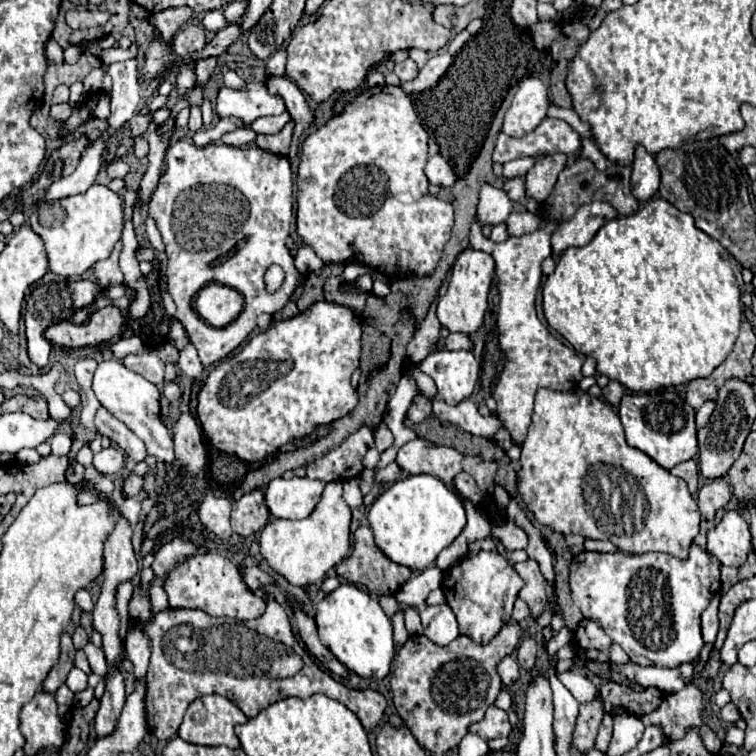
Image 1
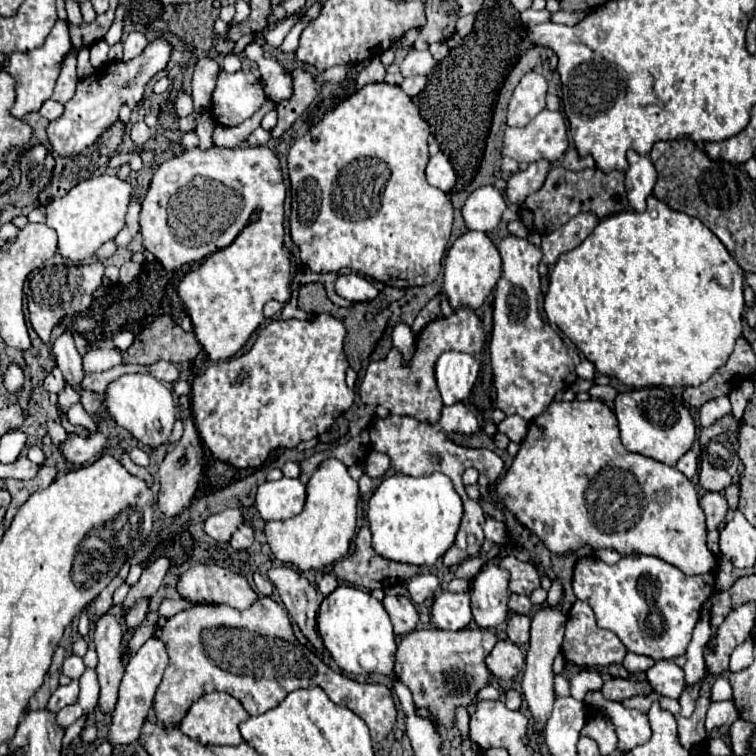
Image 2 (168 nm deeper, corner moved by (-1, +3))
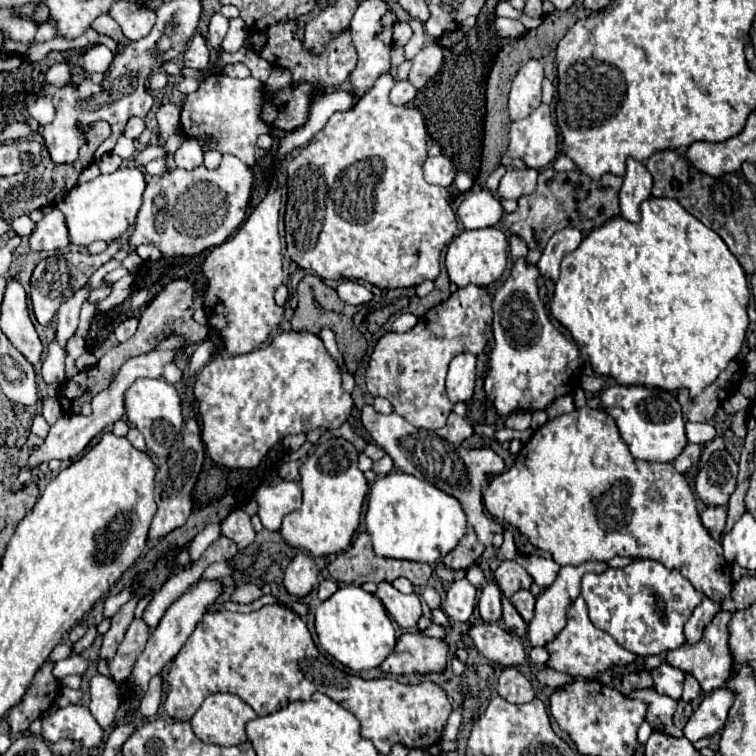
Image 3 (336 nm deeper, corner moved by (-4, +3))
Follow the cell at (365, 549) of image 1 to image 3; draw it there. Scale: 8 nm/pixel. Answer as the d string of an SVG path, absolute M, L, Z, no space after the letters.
M359 532L357 538L351 542L351 546L339 554L329 566L329 574L337 580L337 582L345 582L345 584L357 584L363 586L365 582L393 582L399 576L405 576L413 586L425 586L431 580L431 566L429 564L421 564L421 562L411 562L411 560L393 560L393 558L379 558L375 556L373 548L371 548L371 538L367 532Z

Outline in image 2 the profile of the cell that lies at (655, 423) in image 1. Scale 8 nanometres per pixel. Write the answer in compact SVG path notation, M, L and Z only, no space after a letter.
M640 388L620 392L614 400L614 414L620 426L620 440L628 452L654 458L674 466L696 438L696 426L688 406L682 402L682 388Z

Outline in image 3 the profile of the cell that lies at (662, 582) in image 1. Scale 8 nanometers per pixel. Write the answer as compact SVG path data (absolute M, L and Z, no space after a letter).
M635 558L625 568L607 568L601 574L595 572L585 574L581 596L589 606L589 618L593 626L611 634L623 648L631 650L637 656L665 654L669 650L677 650L677 646L683 646L685 642L683 626L689 620L695 606L699 606L701 600L705 598L697 588L693 588L693 584L687 578L683 578L679 570L669 570L661 562L647 558Z

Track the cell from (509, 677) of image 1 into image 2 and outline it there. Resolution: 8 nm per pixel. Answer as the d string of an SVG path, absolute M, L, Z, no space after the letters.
M498 640L492 652L486 656L486 666L496 678L516 678L524 668L522 650L510 640Z

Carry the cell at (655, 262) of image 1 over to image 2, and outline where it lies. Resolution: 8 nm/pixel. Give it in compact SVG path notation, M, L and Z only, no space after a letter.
M654 196L646 198L646 210L642 214L638 212L620 212L612 214L610 218L602 218L594 232L574 250L562 254L556 262L556 266L550 272L550 288L546 292L544 300L544 310L546 318L550 324L558 326L582 354L596 366L600 374L606 374L610 378L618 378L622 384L632 386L632 388L648 388L648 386L700 386L702 382L710 380L712 374L726 364L728 356L732 354L732 348L736 340L742 334L742 312L744 312L744 296L742 296L742 286L744 286L744 272L738 268L738 264L730 258L728 250L718 242L718 236L710 234L698 218L692 218L688 214L676 212L668 208L664 202L660 202Z

